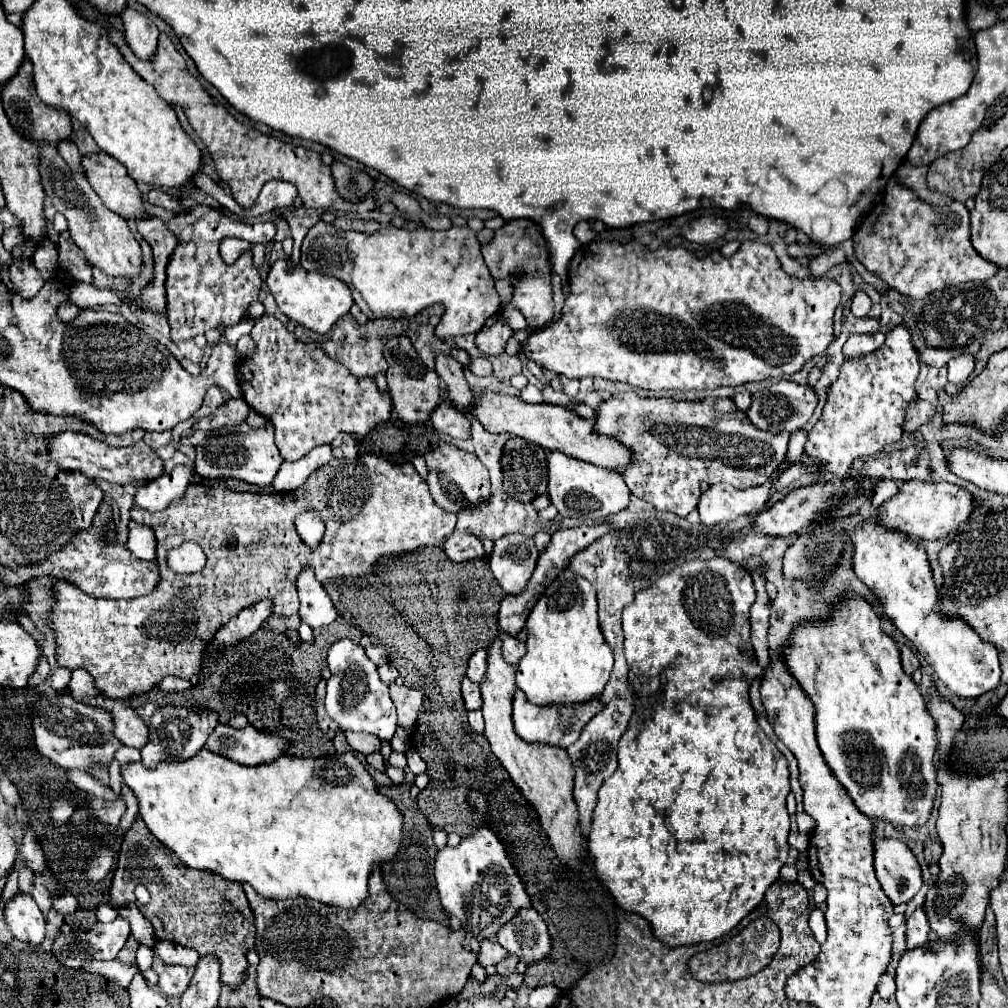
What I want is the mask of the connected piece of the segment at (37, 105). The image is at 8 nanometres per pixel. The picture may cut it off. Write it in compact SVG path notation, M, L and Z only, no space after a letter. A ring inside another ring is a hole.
M25 58L25 66L21 66L21 74L17 74L17 78L13 78L13 82L9 82L9 86L5 86L5 94L1 94L3 98L3 108L11 120L11 126L17 130L19 136L33 140L33 142L51 142L51 144L59 144L61 140L69 140L73 134L71 128L71 116L63 110L55 110L45 106L33 86L33 66L31 62Z

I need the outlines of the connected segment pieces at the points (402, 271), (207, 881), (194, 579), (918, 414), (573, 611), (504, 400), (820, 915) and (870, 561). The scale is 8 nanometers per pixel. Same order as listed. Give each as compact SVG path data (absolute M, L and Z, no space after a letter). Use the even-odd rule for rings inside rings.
M317 222L305 236L301 246L301 266L305 270L313 270L325 276L339 278L345 282L353 294L355 304L361 308L369 320L377 318L405 318L415 316L423 308L431 304L443 304L445 314L437 326L437 336L447 340L459 334L477 332L483 328L483 322L497 314L499 310L499 296L493 288L493 278L483 262L481 244L475 238L475 232L467 226L451 226L449 230L405 230L387 226L375 234L363 232L343 232L335 230L325 222Z
M137 816L121 844L119 864L109 890L111 906L121 908L135 902L133 890L137 884L147 886L151 894L151 902L139 908L153 924L157 940L175 940L195 948L199 956L213 954L221 966L221 982L233 990L243 984L249 966L247 952L255 944L255 918L241 882L225 880L221 874L209 870L193 870L185 866Z
M367 454L367 456L365 456L365 464L363 464L363 462L357 462L357 460L347 460L347 458L333 458L333 462L323 464L321 468L317 468L317 470L307 478L307 482L305 482L301 488L293 490L293 492L283 492L283 494L281 494L281 492L275 492L275 494L251 494L251 492L233 492L233 490L219 488L219 486L191 484L191 488L189 488L189 492L185 494L183 500L177 500L177 502L169 504L169 506L167 506L165 510L161 510L161 512L147 512L147 510L143 510L143 508L139 508L139 506L133 506L129 514L131 514L131 520L133 520L133 522L147 524L147 526L151 526L153 532L155 532L155 538L157 538L157 566L159 566L159 576L161 576L161 580L159 580L159 584L155 586L155 590L153 590L149 596L141 596L141 598L129 598L129 600L105 600L105 598L93 598L93 596L85 594L83 590L79 590L77 586L73 586L73 584L67 582L67 580L59 580L59 582L55 584L55 598L57 598L57 602L55 602L53 616L51 616L51 628L55 628L55 632L57 632L57 644L59 644L59 648L57 648L57 662L59 662L61 666L69 668L69 670L75 670L75 668L83 668L83 670L87 670L87 672L93 676L93 680L95 680L95 688L97 688L103 696L113 698L113 700L129 700L129 698L133 698L133 696L147 694L147 692L149 692L153 686L157 686L157 684L161 682L161 678L165 678L165 676L177 676L177 678L191 680L195 674L201 672L203 650L207 648L207 642L205 642L205 640L207 640L207 638L213 638L215 632L217 632L219 628L223 628L223 626L231 620L231 616L235 616L235 612L241 612L243 608L251 608L253 604L257 604L257 602L261 602L261 600L271 600L271 602L273 602L273 614L275 614L275 616L287 618L287 616L291 616L291 614L297 614L297 610L299 610L299 598L297 598L297 586L295 586L295 582L297 582L297 578L299 578L297 574L301 574L303 568L313 566L313 570L315 570L315 578L317 578L321 584L325 584L325 582L329 582L329 580L335 580L335 578L343 578L345 574L347 574L347 576L367 576L369 572L375 570L375 566L377 566L377 562L379 562L381 558L399 556L399 554L403 554L403 552L413 552L413 550L423 548L423 546L439 546L439 548L443 548L443 544L445 544L445 536L453 532L453 528L455 528L455 520L457 520L455 514L449 514L449 512L441 510L441 508L433 502L433 498L431 498L431 494L429 494L429 488L427 488L427 482L417 474L417 470L413 468L413 464L407 464L407 470L405 470L405 468L401 468L401 466L397 466L397 464L391 464L391 462L383 460L383 458L377 458L377 456L373 456L373 454ZM301 512L317 512L317 514L321 516L321 520L325 522L325 534L323 534L321 542L319 542L315 548L305 546L303 540L301 540L301 536L297 534L295 518L297 518ZM187 540L197 542L197 544L207 552L207 564L205 564L205 568L203 568L201 572L197 572L197 574L181 574L181 576L179 576L179 574L173 574L173 572L167 568L167 564L165 564L165 556L167 556L167 552L165 552L165 550L171 550L171 548L179 546L179 544L183 544L183 542L187 542Z
M913 402L913 406L909 406L909 414L905 418L905 432L915 432L919 430L923 424L927 424L933 416L935 416L935 406L929 402Z
M565 570L549 584L545 594L535 604L533 612L527 618L527 654L517 666L517 688L527 694L527 698L537 706L575 706L601 698L603 688L609 680L613 668L613 652L605 644L599 630L597 618L597 600L595 590L585 578Z
M485 392L481 400L473 400L471 414L479 418L479 422L489 428L491 432L511 432L519 438L525 438L529 442L535 442L547 450L561 450L563 454L591 462L595 466L623 472L627 470L629 462L633 462L633 452L617 442L617 438L597 434L593 428L593 420L585 420L577 416L571 408L559 406L559 404L527 404L517 396L503 396L495 392Z
M816 908L811 911L809 917L809 926L820 944L823 944L827 937L827 925L824 916L824 912L821 909ZM815 914L817 914L817 916L815 916Z
M871 516L861 530L851 530L853 540L853 568L861 582L865 582L881 598L885 614L891 618L897 630L919 648L919 654L931 664L939 680L961 698L979 698L991 692L1001 682L1001 666L997 648L981 642L981 638L965 626L961 620L947 620L941 612L935 612L937 590L931 578L929 562L919 540L901 538L875 524Z

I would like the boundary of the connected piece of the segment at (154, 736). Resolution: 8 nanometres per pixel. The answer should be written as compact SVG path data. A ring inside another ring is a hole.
M173 706L157 708L149 724L149 742L141 750L143 766L155 768L159 762L185 762L193 758L205 746L205 740L209 738L209 734L217 724L219 724L217 714L205 714Z

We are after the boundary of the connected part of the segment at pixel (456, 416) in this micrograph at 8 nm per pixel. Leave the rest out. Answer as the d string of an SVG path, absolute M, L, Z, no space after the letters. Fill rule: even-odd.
M447 400L441 402L433 412L431 412L431 422L435 430L443 436L451 438L469 438L471 436L471 424L465 414L455 410L453 404Z

